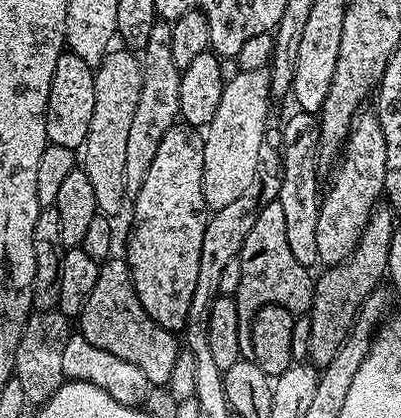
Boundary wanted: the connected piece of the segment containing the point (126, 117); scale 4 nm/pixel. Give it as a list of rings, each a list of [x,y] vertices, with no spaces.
[[[116,47],[94,69],[94,115],[90,119],[90,131],[82,146],[82,168],[94,186],[97,210],[104,215],[117,215],[123,211],[124,201],[126,202],[122,174],[126,164],[130,123],[138,107],[138,95],[142,95],[140,62],[141,58],[135,52]]]

